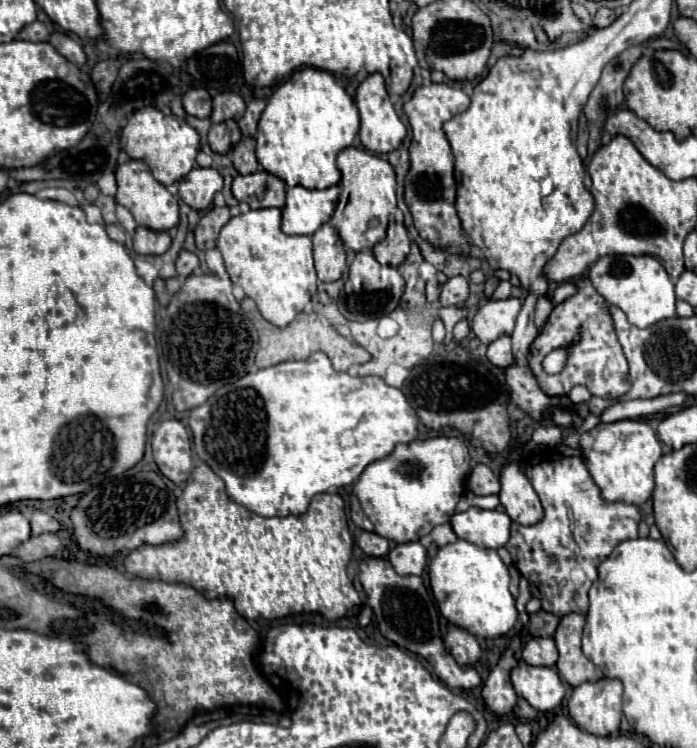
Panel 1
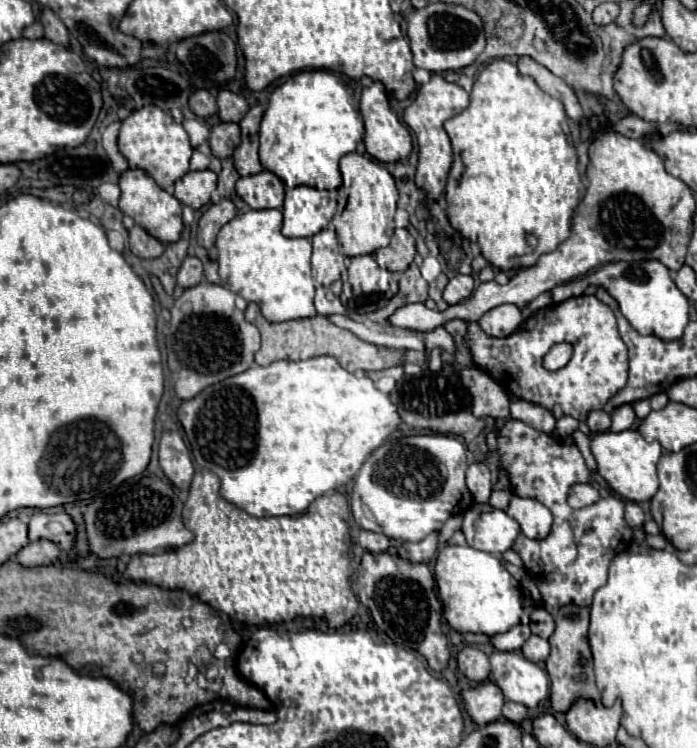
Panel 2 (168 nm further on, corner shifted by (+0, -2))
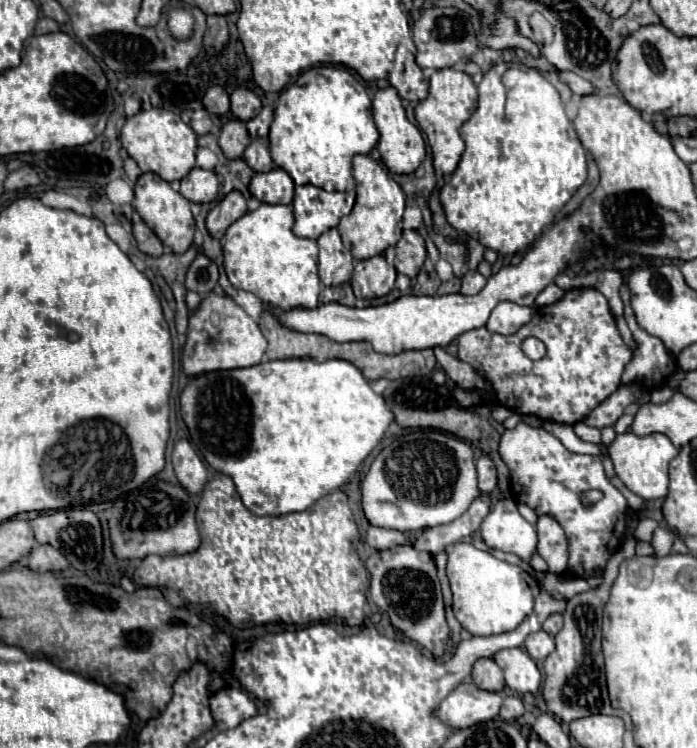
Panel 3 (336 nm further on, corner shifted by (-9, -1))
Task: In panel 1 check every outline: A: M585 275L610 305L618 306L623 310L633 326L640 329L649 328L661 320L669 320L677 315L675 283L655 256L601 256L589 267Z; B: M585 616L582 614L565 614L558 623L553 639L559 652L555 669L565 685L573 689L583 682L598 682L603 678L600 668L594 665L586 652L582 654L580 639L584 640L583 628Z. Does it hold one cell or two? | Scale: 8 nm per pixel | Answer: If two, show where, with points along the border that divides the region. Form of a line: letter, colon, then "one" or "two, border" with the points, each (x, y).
A: one
B: one

